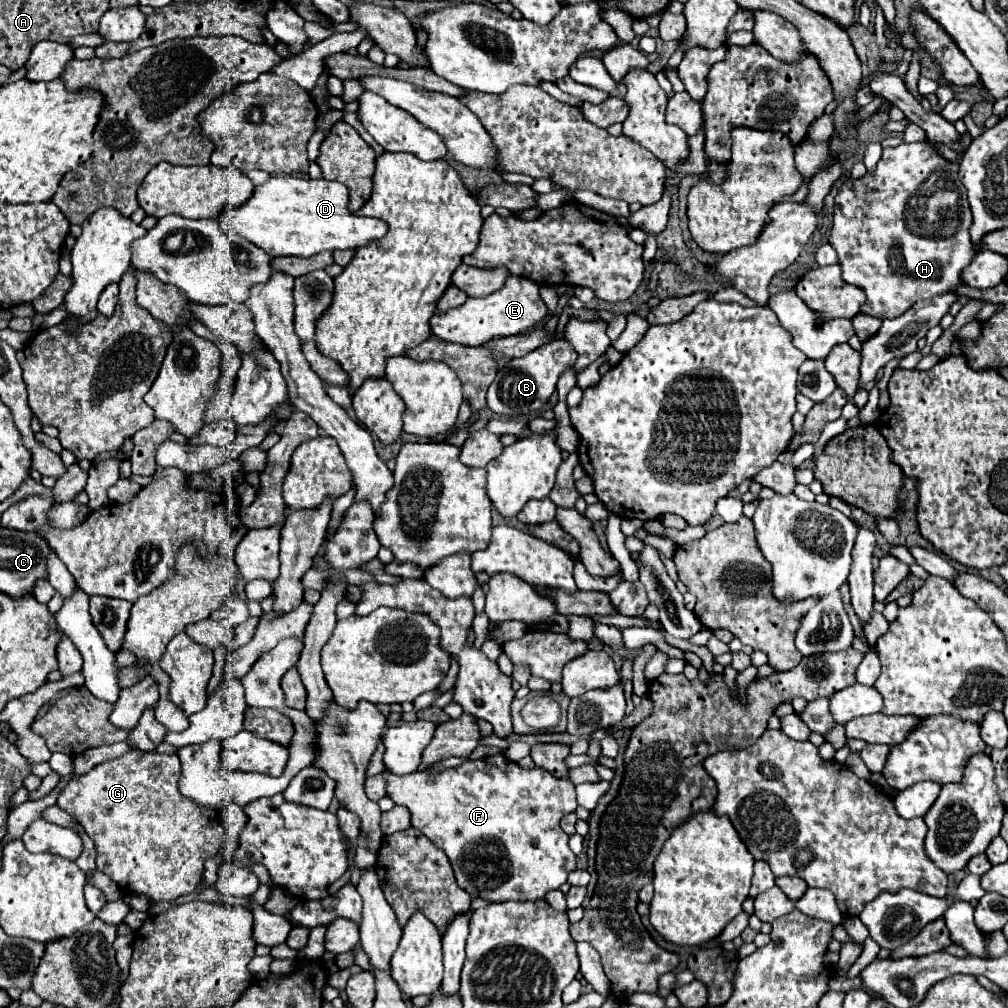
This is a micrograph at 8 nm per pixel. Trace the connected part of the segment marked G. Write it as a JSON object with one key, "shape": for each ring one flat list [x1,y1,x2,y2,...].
{"shape":[[129,750,115,760,97,764,79,778,75,776,57,798,57,806,71,814,95,842,97,868,117,882,121,890,143,894,153,902,171,902,177,896,195,892,203,876,203,862,213,856,227,838,221,812,201,808,179,794,179,774,181,762,175,754]]}

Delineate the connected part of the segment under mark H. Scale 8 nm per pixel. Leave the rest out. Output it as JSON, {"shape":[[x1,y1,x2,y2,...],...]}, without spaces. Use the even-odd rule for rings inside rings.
{"shape":[[923,142,899,144,897,148,885,148,881,160,873,172,867,172,859,180,845,180,837,198,833,228,829,244,835,248,841,266,841,278,847,284,855,284,867,296,861,304,861,312,877,318,897,318,913,302,959,290,961,270,969,266,969,258,975,256,969,238,971,210,965,198,965,186,959,180,959,164,941,158,937,150]]}

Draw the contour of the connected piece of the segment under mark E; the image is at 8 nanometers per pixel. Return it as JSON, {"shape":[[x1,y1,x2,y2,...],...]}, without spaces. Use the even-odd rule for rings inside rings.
{"shape":[[511,276,501,290,497,290,485,298,467,298,467,302,459,308,453,308,445,314,437,312,431,318,431,330,443,342,453,342,453,344,461,344,461,346,481,346,495,338,527,332,533,326,537,326,539,322,543,322,547,318,547,314,549,314,549,310,539,296,539,286,535,282,531,282,529,278]]}

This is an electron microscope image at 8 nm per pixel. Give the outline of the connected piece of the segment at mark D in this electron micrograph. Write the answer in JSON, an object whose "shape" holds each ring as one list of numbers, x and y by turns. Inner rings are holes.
{"shape":[[271,176,265,184,255,186,253,196,247,202,243,202,241,206,227,206,225,212,219,216,219,224,223,232,235,232,245,236,249,242,265,250,269,256,297,256,297,258,309,258,325,250,331,252,349,248,353,250,387,234,385,222,377,218,353,216,347,204,349,204,349,190,339,182,329,182,325,178,305,180,297,176]]}

